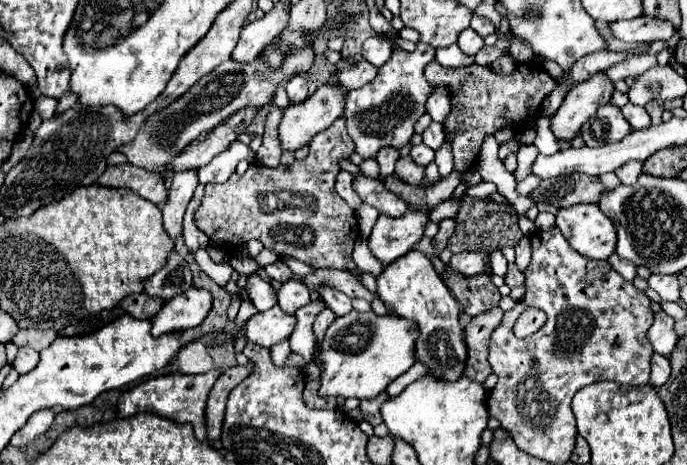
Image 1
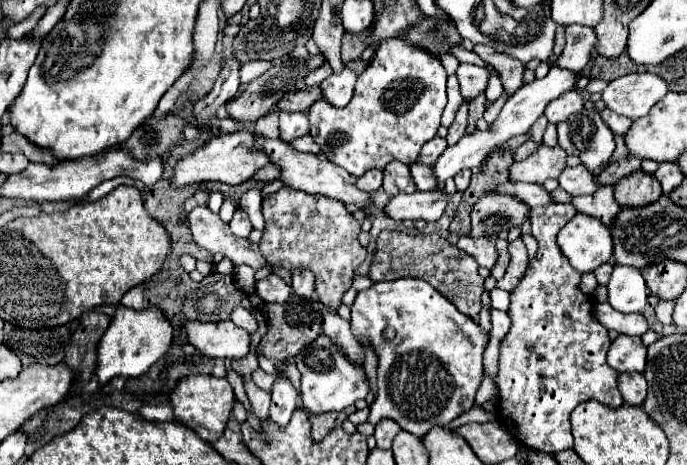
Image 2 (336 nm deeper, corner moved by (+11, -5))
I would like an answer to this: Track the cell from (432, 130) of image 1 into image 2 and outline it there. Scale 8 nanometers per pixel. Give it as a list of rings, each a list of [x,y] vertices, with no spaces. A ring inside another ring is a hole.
[[[435,136],[433,140],[425,142],[423,148],[421,148],[421,154],[419,154],[419,162],[427,164],[427,166],[433,166],[433,162],[441,156],[441,152],[447,148],[447,142],[445,138],[441,136]]]

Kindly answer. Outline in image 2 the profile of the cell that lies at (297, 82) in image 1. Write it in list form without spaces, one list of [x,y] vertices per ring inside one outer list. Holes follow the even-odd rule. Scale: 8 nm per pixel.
[[[279,112],[279,128],[281,128],[281,140],[291,142],[299,136],[309,134],[309,118],[305,112]]]

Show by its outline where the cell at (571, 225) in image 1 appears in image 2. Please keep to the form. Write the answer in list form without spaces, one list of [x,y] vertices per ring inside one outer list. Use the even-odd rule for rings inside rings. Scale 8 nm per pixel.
[[[581,212],[559,230],[557,244],[569,264],[581,274],[593,272],[613,256],[611,230],[601,220]]]

